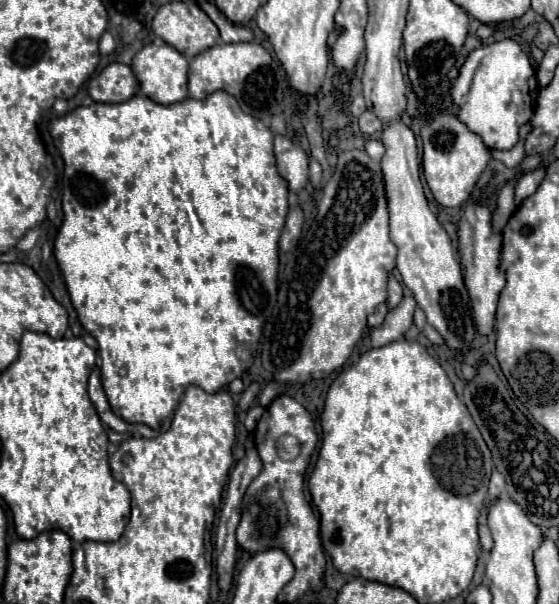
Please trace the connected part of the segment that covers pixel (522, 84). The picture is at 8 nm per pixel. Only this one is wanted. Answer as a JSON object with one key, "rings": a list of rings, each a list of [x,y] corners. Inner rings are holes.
{"rings":[[[513,39],[483,45],[475,49],[459,71],[453,85],[453,101],[461,107],[459,119],[477,135],[483,135],[483,143],[489,149],[507,151],[519,141],[519,127],[535,113],[539,85],[535,71]]]}

